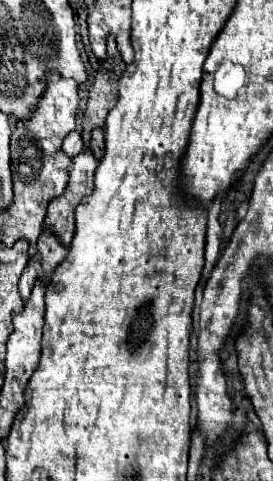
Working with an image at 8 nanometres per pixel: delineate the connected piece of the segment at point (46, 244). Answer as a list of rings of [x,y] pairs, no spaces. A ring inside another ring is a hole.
[[[44,228],[42,236],[38,238],[38,252],[30,258],[20,278],[20,294],[24,300],[28,300],[36,278],[48,280],[54,268],[60,264],[60,260],[64,260],[66,254],[68,254],[68,248],[60,242],[60,238],[50,228]]]

